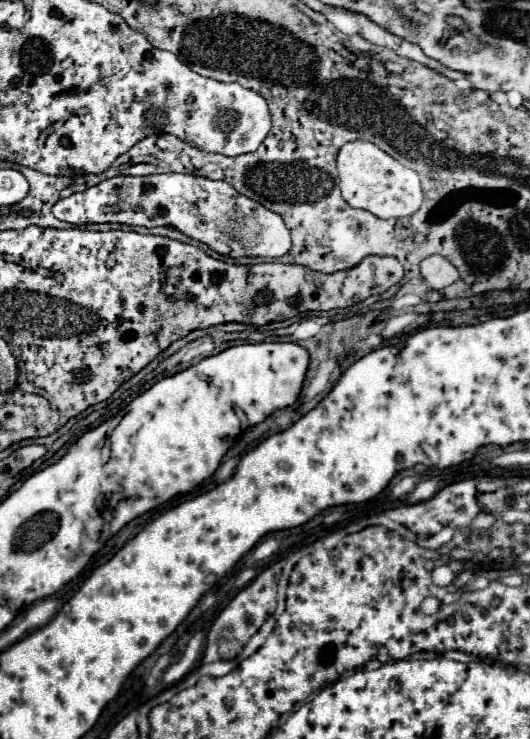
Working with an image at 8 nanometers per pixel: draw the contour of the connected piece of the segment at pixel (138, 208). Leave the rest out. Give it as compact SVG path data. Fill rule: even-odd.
M193 174L115 176L85 192L59 200L53 214L75 226L125 222L131 226L173 226L193 240L201 240L221 256L279 258L289 250L291 236L281 216L257 200L239 194L229 182ZM201 228L201 230L199 230ZM205 234L205 236L203 236Z

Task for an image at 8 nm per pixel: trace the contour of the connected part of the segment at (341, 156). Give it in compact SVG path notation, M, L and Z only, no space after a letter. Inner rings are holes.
M353 140L343 144L337 154L337 170L341 192L347 204L353 208L363 208L378 218L398 219L411 216L419 210L423 202L419 174L399 164L395 158L391 158L369 140Z

